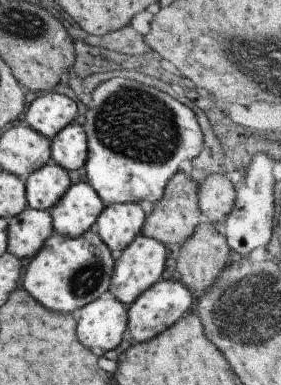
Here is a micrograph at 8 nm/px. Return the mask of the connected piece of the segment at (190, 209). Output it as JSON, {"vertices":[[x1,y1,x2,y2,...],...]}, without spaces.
{"vertices":[[177,172,169,180,165,188,164,196,153,204,153,209,146,215,141,235,156,239,164,246,183,245,199,228,203,221,203,213,198,202,198,189,200,184,190,175,184,172]]}

